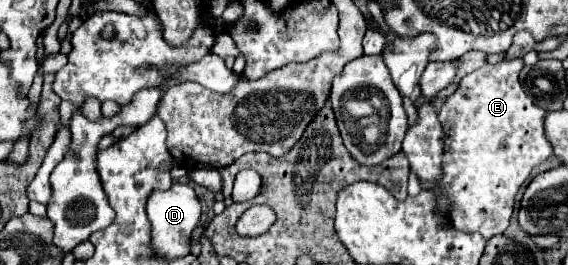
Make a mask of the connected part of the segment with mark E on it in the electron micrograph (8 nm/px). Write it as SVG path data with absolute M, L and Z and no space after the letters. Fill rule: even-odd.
M523 60L485 64L465 76L451 94L439 122L445 132L443 176L435 188L451 200L451 224L461 232L479 232L485 240L503 234L509 226L515 196L531 170L551 154L551 142L545 136L545 110L535 106L519 84Z

